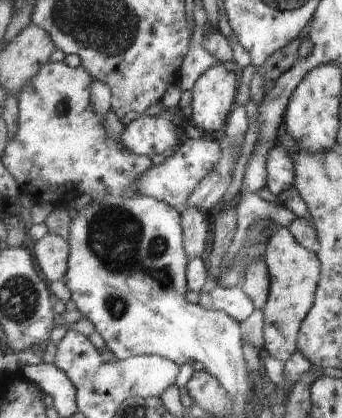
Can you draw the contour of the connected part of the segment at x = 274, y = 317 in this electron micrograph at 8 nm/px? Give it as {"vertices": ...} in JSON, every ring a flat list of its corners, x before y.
{"vertices":[[281,227,268,243,266,261,271,272,272,284,269,301,263,309,265,315,265,348,270,355,284,362,293,359,300,349,301,328,309,312,316,305,316,295,322,271,320,255,309,251,287,227]]}

